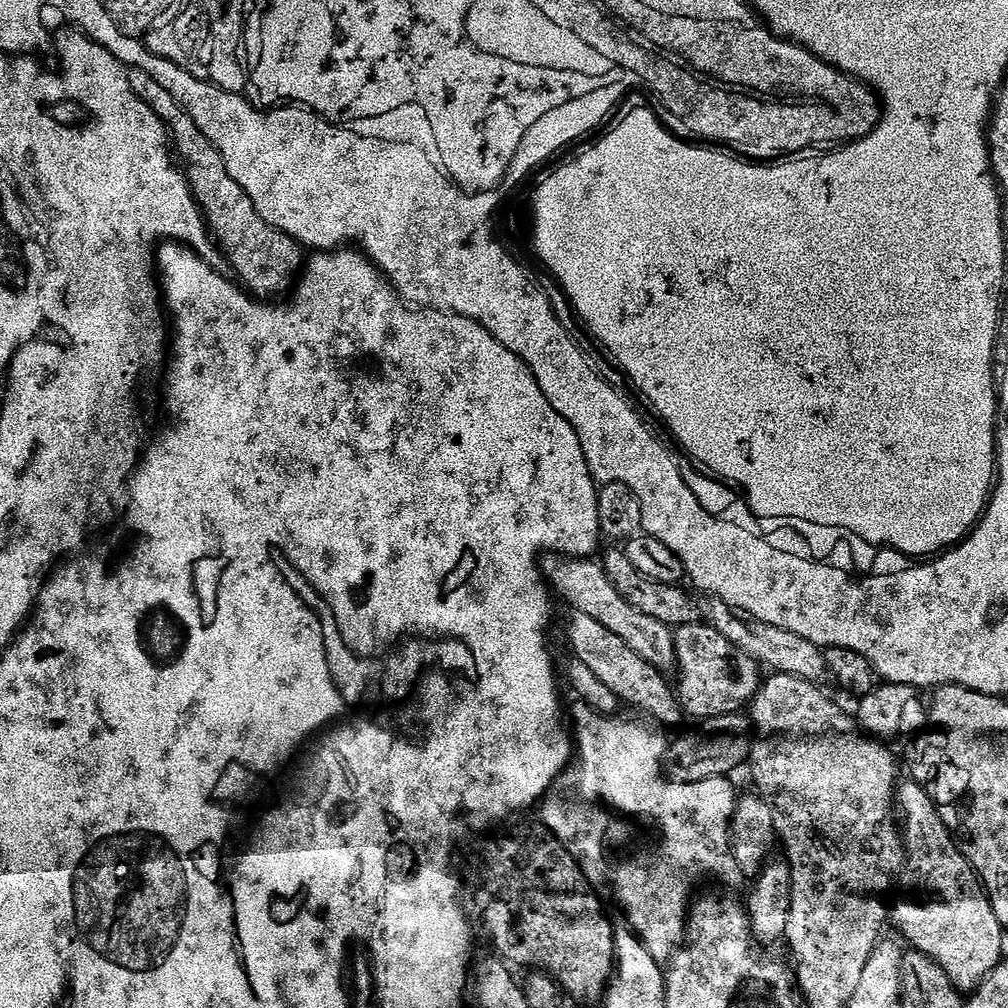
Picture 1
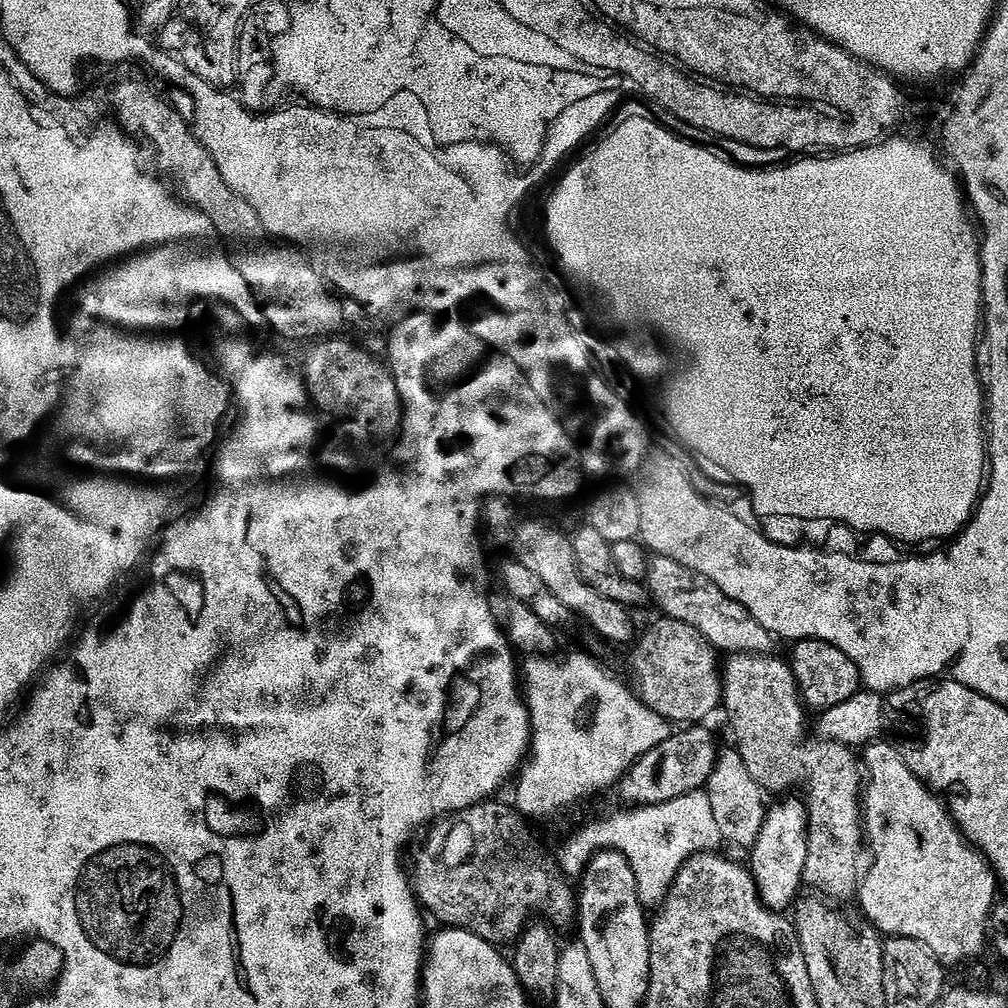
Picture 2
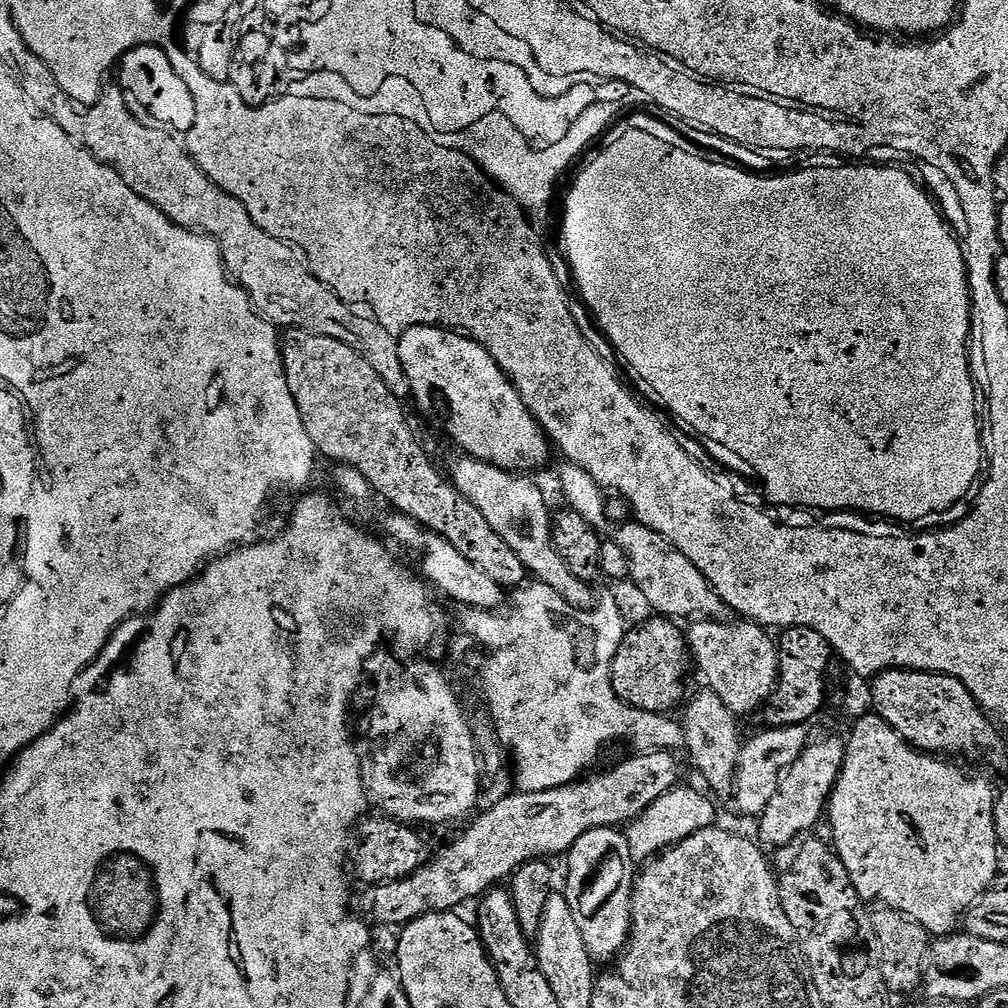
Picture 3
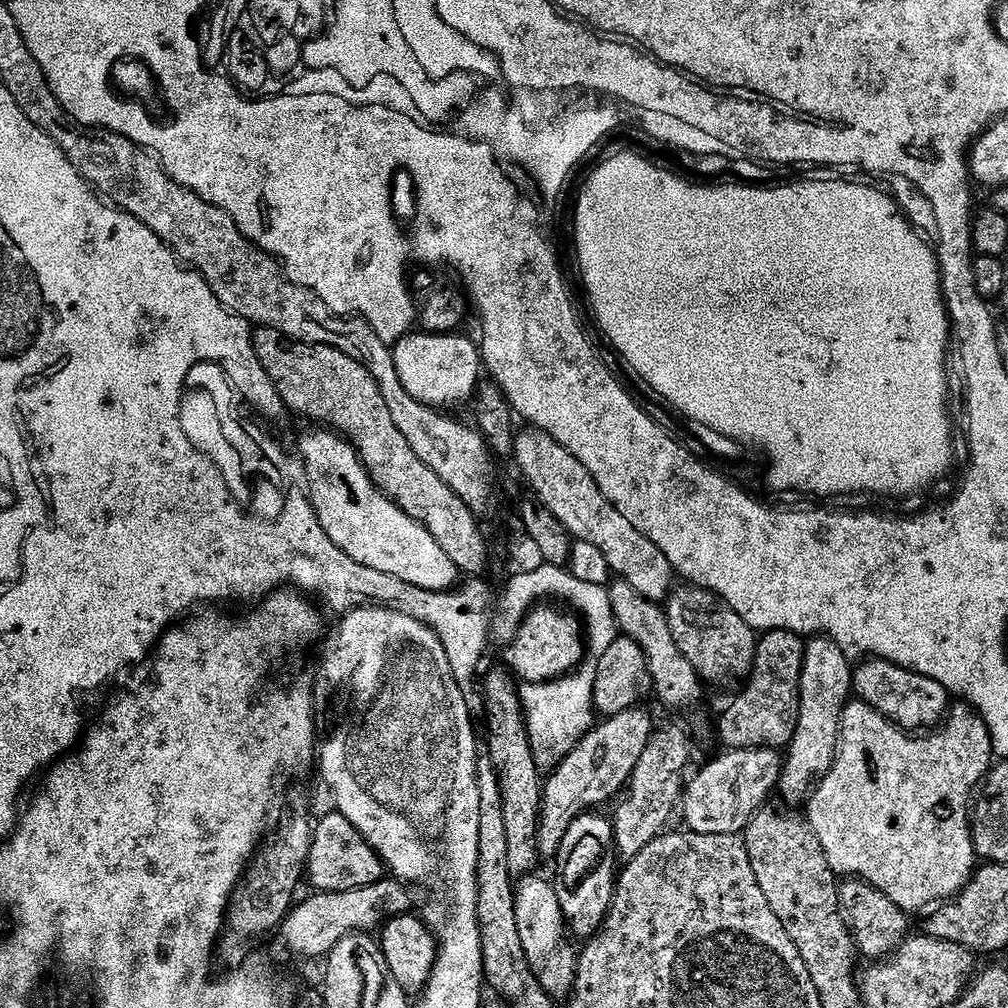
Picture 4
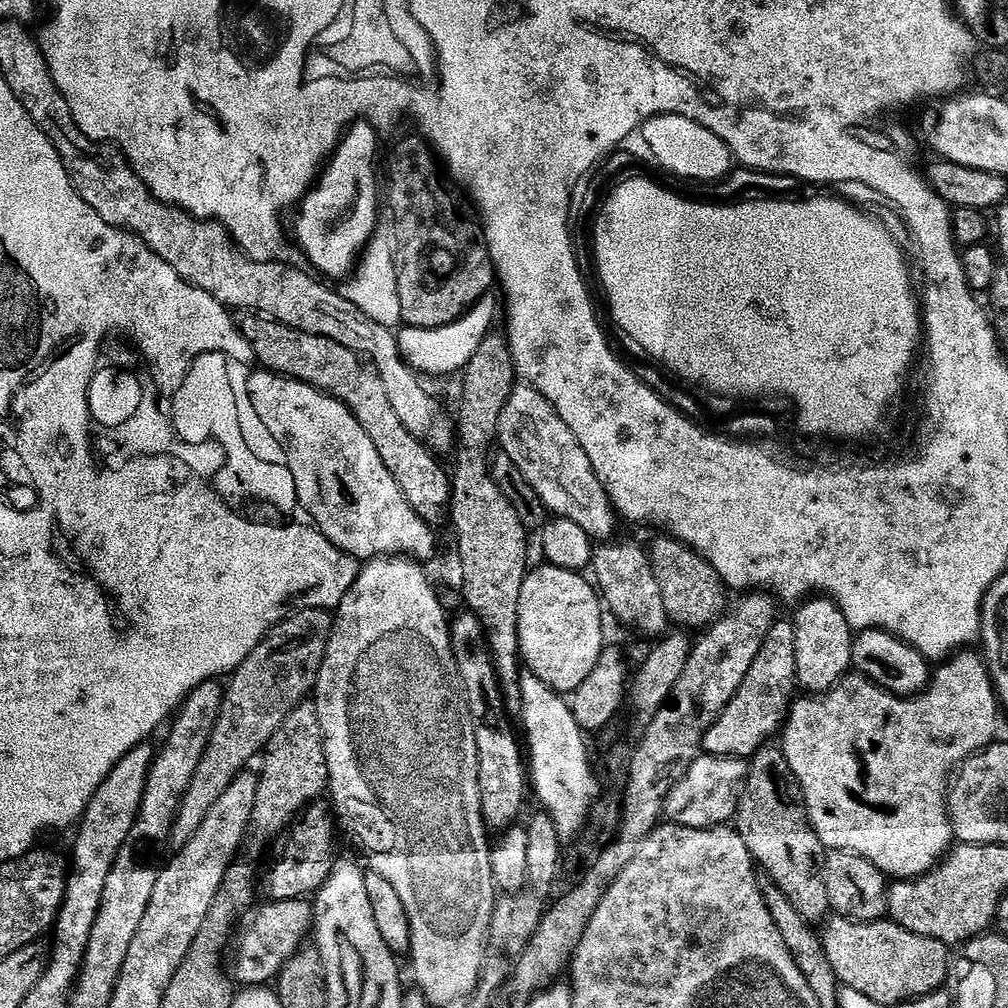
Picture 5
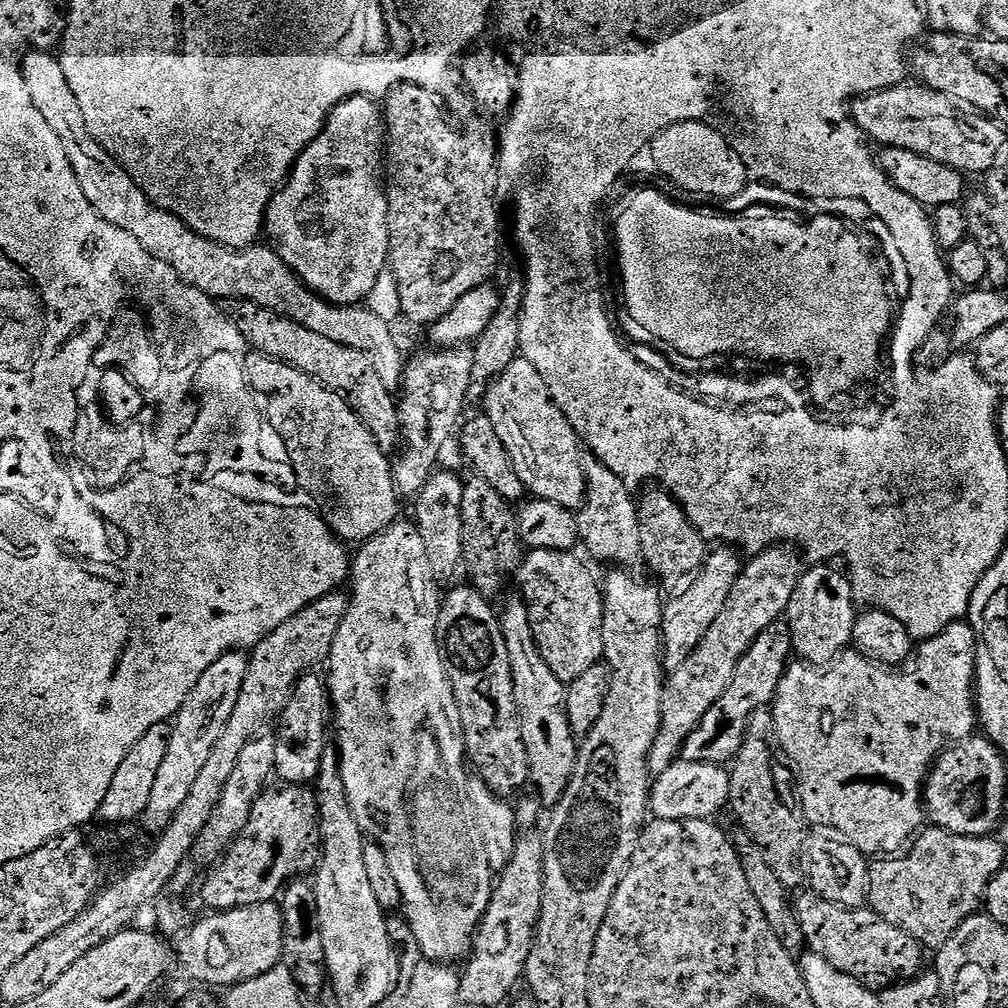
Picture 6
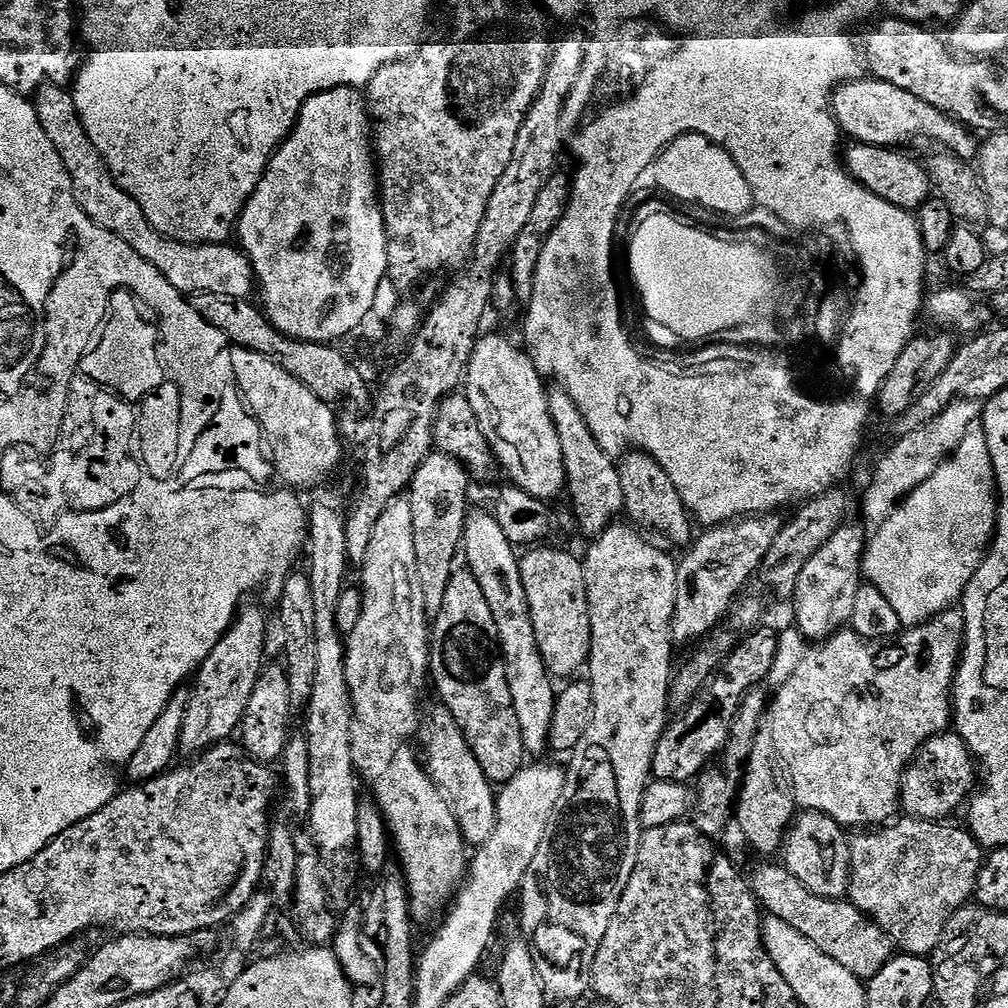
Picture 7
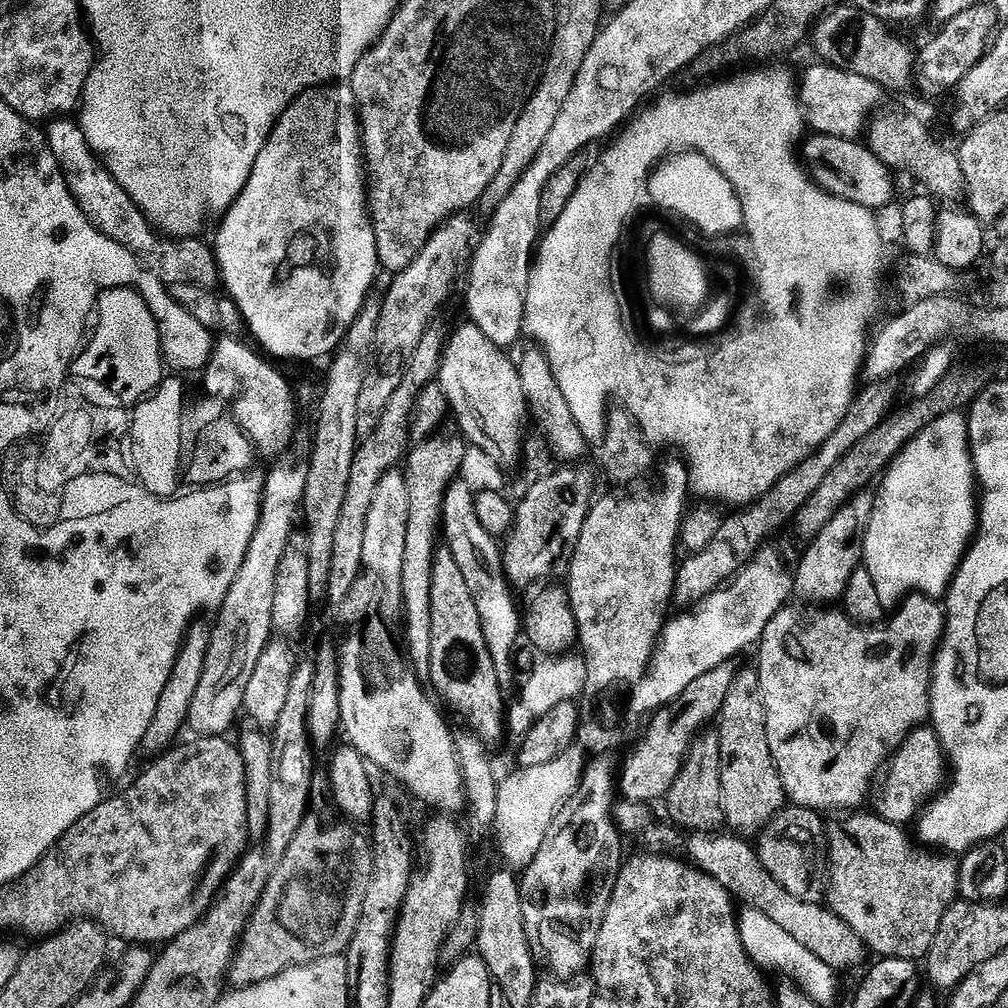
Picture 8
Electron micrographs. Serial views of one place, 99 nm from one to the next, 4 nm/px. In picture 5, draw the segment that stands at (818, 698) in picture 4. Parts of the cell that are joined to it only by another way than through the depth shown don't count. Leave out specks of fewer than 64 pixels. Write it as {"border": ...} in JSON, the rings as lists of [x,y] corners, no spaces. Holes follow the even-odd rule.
{"border":[[[808,598],[797,608],[800,609],[794,615],[796,679],[805,693],[823,694],[849,675],[852,668],[854,630],[846,622],[842,609],[833,600]]]}

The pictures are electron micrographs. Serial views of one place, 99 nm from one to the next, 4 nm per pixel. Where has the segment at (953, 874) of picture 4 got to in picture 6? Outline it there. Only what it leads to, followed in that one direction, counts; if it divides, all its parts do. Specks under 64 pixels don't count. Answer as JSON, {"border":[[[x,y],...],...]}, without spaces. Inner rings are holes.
{"border":[[[957,622],[951,624],[946,628],[946,630],[940,632],[939,635],[932,636],[931,639],[923,641],[923,643],[915,649],[914,659],[910,664],[910,669],[911,668],[912,672],[906,673],[905,676],[899,676],[899,674],[896,673],[899,671],[889,670],[887,667],[873,664],[872,661],[867,660],[865,656],[860,655],[860,653],[855,650],[845,651],[843,655],[841,655],[839,659],[831,665],[831,667],[827,670],[821,671],[824,672],[821,676],[816,676],[817,669],[815,667],[809,666],[803,662],[792,662],[789,663],[787,670],[784,672],[782,682],[776,691],[776,699],[770,708],[772,719],[776,721],[775,739],[778,741],[779,751],[786,757],[787,763],[790,765],[791,771],[794,773],[794,780],[798,785],[798,799],[804,813],[805,821],[807,821],[809,825],[821,824],[824,828],[833,828],[833,830],[836,831],[833,833],[839,834],[845,841],[847,841],[847,843],[853,844],[857,850],[863,852],[864,855],[869,858],[884,858],[889,854],[900,854],[903,853],[909,845],[911,845],[914,837],[925,827],[926,824],[926,813],[924,811],[924,785],[927,781],[929,772],[932,770],[932,765],[936,763],[937,756],[939,756],[941,752],[959,744],[963,740],[971,740],[978,728],[978,713],[976,710],[976,631],[973,630],[971,623]]]}

